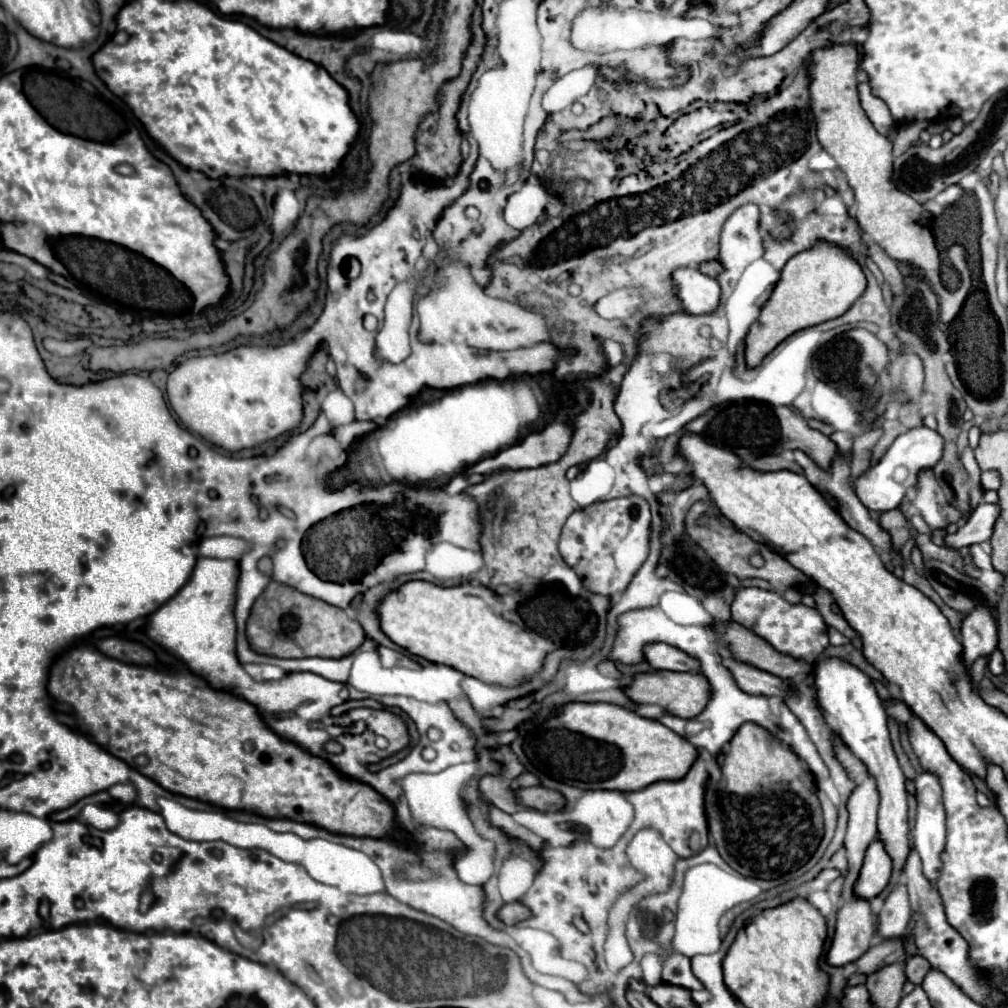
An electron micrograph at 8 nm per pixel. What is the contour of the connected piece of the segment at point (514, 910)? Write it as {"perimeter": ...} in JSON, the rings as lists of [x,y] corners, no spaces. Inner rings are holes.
{"perimeter":[[[508,903],[500,909],[500,919],[506,923],[506,925],[516,925],[524,919],[530,919],[532,917],[532,911],[524,905],[524,903]]]}

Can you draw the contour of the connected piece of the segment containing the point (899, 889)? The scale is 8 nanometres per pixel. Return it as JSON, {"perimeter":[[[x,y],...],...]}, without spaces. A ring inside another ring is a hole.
{"perimeter":[[[898,883],[894,891],[886,897],[886,903],[880,911],[880,925],[878,931],[884,939],[892,939],[898,935],[904,935],[908,921],[910,921],[912,909],[908,901],[908,891],[904,883]]]}

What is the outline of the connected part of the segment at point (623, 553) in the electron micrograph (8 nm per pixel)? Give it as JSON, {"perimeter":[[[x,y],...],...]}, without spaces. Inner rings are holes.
{"perimeter":[[[628,495],[576,509],[562,529],[558,549],[562,559],[578,573],[578,577],[584,577],[584,585],[592,593],[610,597],[624,591],[650,551],[648,501],[638,495]]]}

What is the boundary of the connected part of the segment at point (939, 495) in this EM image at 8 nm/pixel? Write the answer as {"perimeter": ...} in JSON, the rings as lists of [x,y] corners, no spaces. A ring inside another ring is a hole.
{"perimeter":[[[930,469],[920,473],[918,491],[912,503],[930,529],[946,529],[950,523],[956,523],[962,517],[962,511],[958,511],[958,507],[946,501],[944,491],[936,483]]]}

